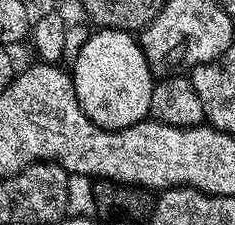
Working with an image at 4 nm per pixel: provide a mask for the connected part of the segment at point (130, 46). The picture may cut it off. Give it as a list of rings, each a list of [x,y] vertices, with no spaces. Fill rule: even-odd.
[[[102,27],[94,32],[78,50],[71,67],[74,92],[91,122],[103,130],[123,130],[150,115],[155,76],[130,31]]]

